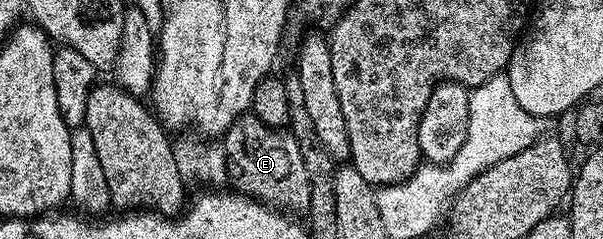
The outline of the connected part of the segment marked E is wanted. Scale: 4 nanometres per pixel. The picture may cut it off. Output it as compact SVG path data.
M244 114L227 127L221 143L227 159L227 178L234 191L250 196L268 208L278 208L280 212L306 213L311 205L309 173L305 171L301 150L290 131L272 128L270 124L261 122L261 118Z

